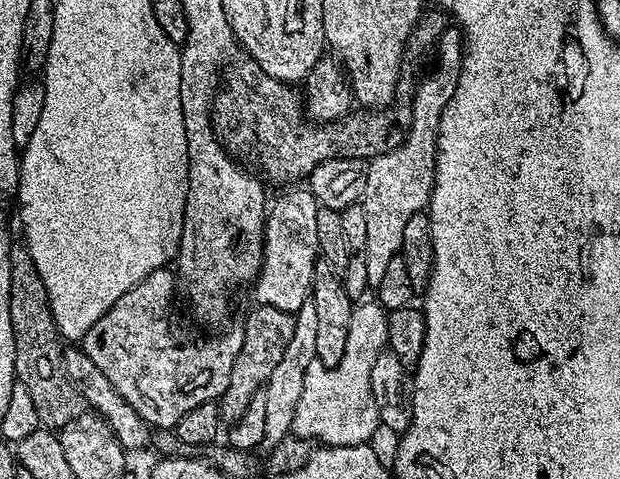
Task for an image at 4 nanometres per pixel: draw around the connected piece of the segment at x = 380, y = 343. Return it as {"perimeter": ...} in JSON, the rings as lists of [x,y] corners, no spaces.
{"perimeter":[[[366,299],[354,305],[352,319],[348,327],[348,347],[344,347],[344,359],[338,365],[329,367],[314,360],[304,371],[304,387],[300,391],[300,399],[296,403],[294,428],[292,433],[303,437],[311,443],[321,443],[326,447],[336,445],[365,445],[369,442],[374,426],[379,424],[376,399],[372,395],[372,367],[376,364],[376,355],[387,348],[388,319],[387,310],[378,304],[377,300]]]}

